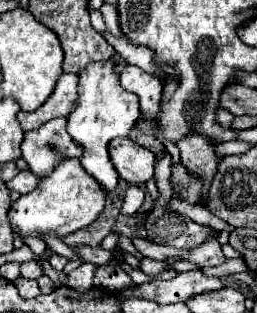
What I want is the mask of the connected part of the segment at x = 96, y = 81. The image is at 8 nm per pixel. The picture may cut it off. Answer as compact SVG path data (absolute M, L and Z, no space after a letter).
M112 56L102 62L92 62L80 70L76 110L68 116L68 132L84 148L84 154L80 158L84 170L90 176L94 176L102 184L102 188L106 188L108 192L114 190L118 184L118 174L108 156L108 142L118 136L128 136L130 128L140 116L138 96L132 92L126 92L120 86L116 64L118 64L118 58Z

